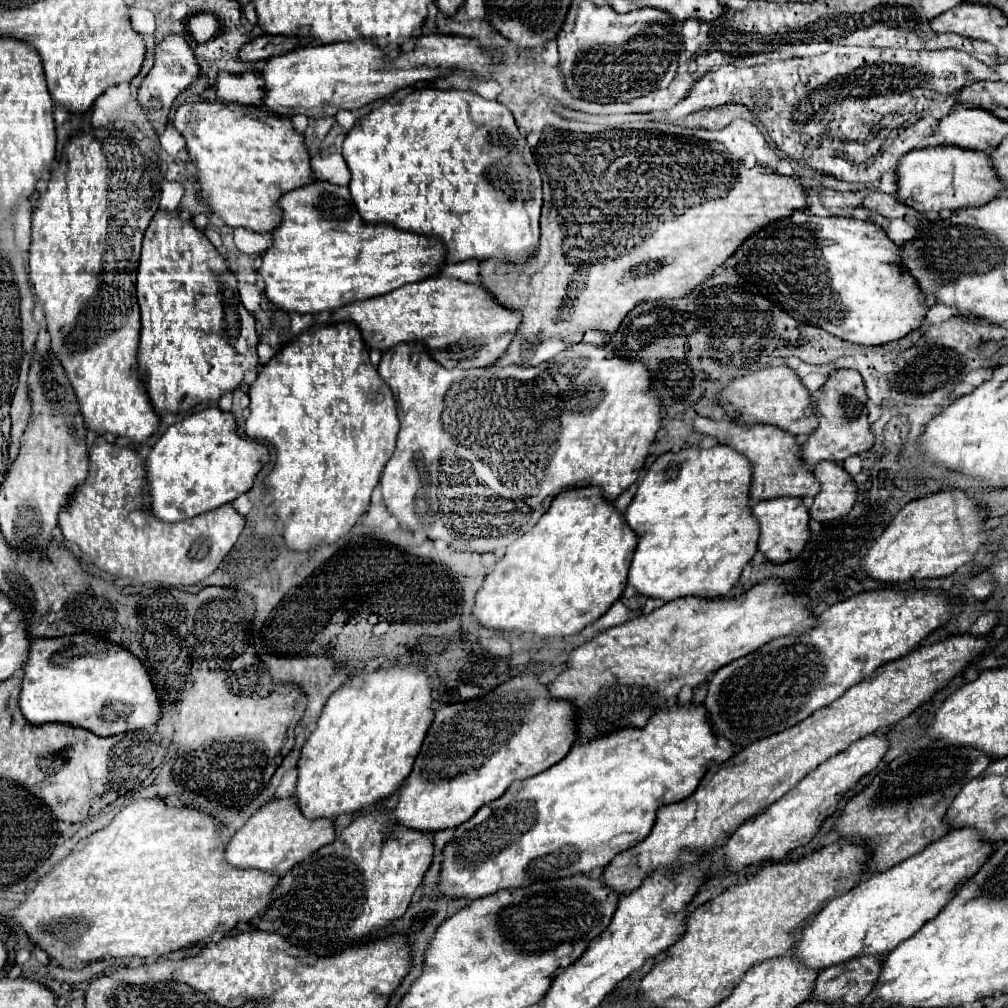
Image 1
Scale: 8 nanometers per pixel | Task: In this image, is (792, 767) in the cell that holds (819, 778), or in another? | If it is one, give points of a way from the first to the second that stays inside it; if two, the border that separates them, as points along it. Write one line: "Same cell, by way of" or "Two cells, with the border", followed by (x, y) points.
Two cells, with the border (761, 812), (797, 786), (819, 764), (844, 752), (851, 744), (858, 740)

